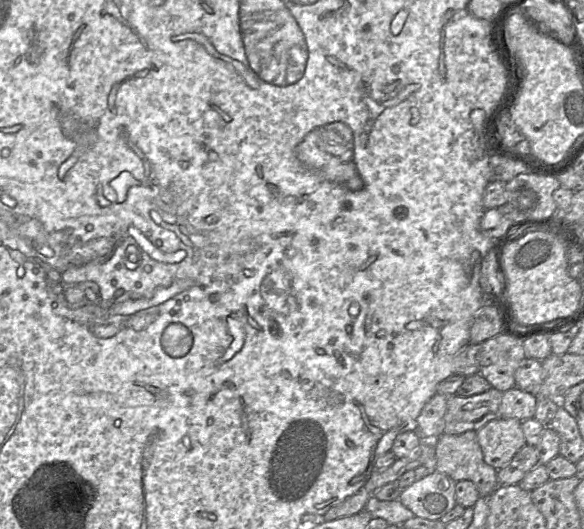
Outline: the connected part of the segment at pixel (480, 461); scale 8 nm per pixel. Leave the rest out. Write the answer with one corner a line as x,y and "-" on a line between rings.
469,430
459,435
445,433
440,435
435,440
435,470
448,475
455,482
472,481
480,497
490,497
499,486
497,469
485,462
476,432

